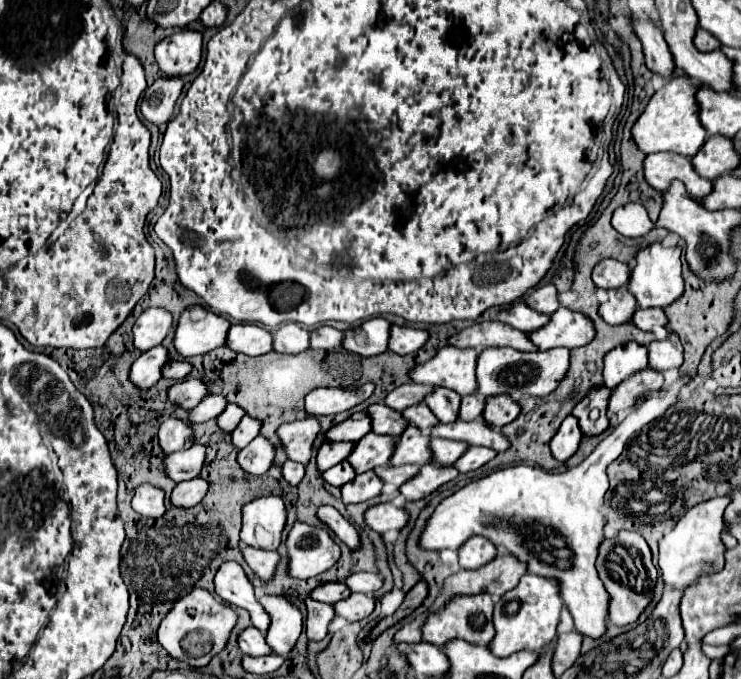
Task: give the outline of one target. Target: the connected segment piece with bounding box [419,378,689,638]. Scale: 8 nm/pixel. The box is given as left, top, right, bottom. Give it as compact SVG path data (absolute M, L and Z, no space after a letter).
M679 378L673 384L663 386L661 392L653 392L649 400L631 410L631 414L591 452L591 456L575 468L565 472L547 472L537 466L517 464L495 470L489 476L459 488L437 504L435 512L425 522L419 546L423 550L455 550L473 534L485 536L495 546L503 546L519 560L525 560L529 572L543 578L555 578L561 584L561 600L573 614L577 632L601 638L605 632L609 596L597 576L595 558L605 526L599 512L609 488L605 468L623 452L627 440L635 432L659 418L675 402L679 388L687 382L689 378Z

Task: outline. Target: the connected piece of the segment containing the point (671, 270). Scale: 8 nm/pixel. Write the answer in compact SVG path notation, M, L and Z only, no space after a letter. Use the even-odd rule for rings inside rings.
M661 242L649 244L633 256L629 262L631 276L629 284L625 286L637 300L639 308L649 306L669 306L673 300L677 300L683 294L683 276L681 276L681 248L679 246L663 246Z

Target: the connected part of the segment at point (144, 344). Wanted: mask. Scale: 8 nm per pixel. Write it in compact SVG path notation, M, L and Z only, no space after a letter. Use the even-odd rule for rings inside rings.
M147 308L133 326L133 344L145 352L163 342L171 328L171 314L163 308Z

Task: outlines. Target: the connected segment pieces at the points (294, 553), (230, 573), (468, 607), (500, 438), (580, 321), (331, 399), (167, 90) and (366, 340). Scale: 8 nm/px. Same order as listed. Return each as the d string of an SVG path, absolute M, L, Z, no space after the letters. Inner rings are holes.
M295 522L287 536L287 554L289 576L313 578L329 570L339 560L339 546L325 528Z
M237 562L221 564L221 570L217 570L213 584L215 584L215 592L227 604L245 608L251 614L251 624L255 628L259 628L261 632L267 632L269 616L263 610L263 606L257 602L257 598L253 594L253 586Z
M487 592L477 594L477 596L453 596L445 608L431 612L425 618L425 624L421 626L421 634L425 642L431 642L439 648L443 648L449 640L461 638L467 640L469 644L483 644L487 646L493 638L493 624L491 624L491 612L493 612L493 600Z
M455 420L453 424L437 424L429 430L431 438L451 438L451 440L461 440L465 444L477 444L485 448L493 448L495 452L503 452L509 448L507 438L497 430L491 428L481 420Z
M559 308L549 316L549 324L545 324L545 328L529 332L527 336L533 340L533 344L537 344L537 350L549 350L555 346L575 348L587 344L595 336L595 330L585 314Z
M363 384L357 390L345 388L315 388L305 396L305 412L311 416L327 416L353 408L371 396L373 384Z
M167 76L157 78L157 82L153 82L145 90L141 100L141 114L145 116L145 120L157 126L169 122L175 110L175 102L181 94L181 88L183 88L181 78L167 78Z
M383 318L365 320L365 324L343 330L341 346L359 356L377 356L387 350L389 340L389 322Z

